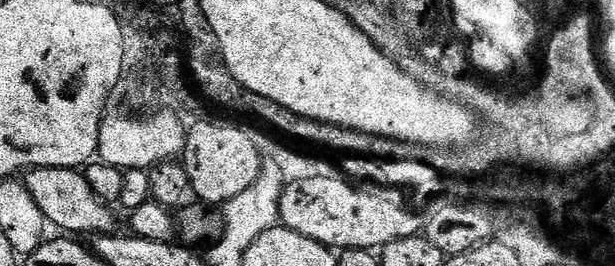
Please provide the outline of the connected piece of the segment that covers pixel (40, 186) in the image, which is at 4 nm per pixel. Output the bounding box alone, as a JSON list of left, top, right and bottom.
[25,166,116,236]

